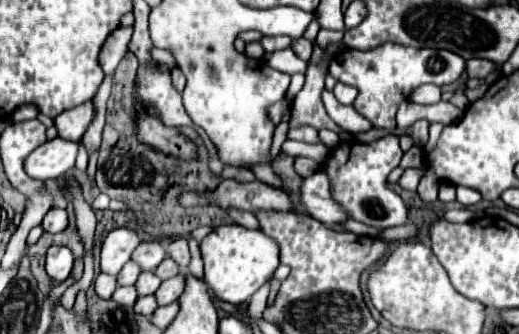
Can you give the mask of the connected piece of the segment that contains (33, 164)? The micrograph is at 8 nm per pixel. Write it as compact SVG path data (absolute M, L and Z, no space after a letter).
M54 138L44 142L28 160L24 162L24 168L28 168L28 174L38 180L50 180L60 178L68 170L74 168L76 156L78 156L78 142Z

